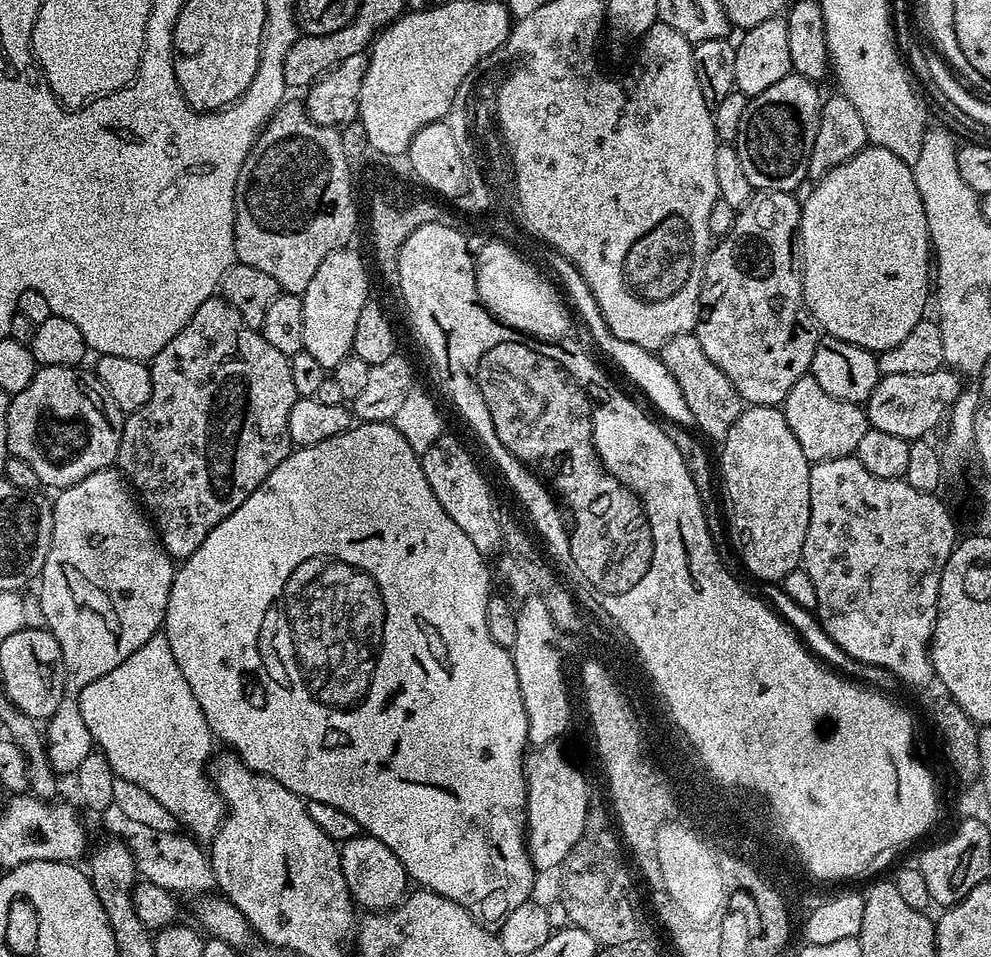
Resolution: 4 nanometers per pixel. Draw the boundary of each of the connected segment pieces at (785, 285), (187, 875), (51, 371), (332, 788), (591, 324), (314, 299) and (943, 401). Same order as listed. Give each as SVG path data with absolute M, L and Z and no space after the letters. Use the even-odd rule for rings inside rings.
M757 191L745 208L736 213L730 234L719 237L704 267L704 288L700 292L701 313L694 334L706 358L730 378L745 405L783 405L790 386L809 375L818 339L818 325L804 308L804 281L794 251L794 237L800 227L799 199L790 192Z
M112 804L101 813L107 832L111 837L120 839L131 850L135 859L137 873L145 880L161 886L173 894L196 894L202 896L211 893L215 889L216 879L213 874L211 857L191 835L181 831L163 832L153 827L147 827L139 821L129 819L127 815Z
M66 366L37 367L34 378L26 390L15 393L8 404L8 452L22 458L38 474L41 485L46 489L63 490L71 484L82 482L90 474L116 464L118 446L124 429L125 413L114 406L114 398L106 394L106 386L98 382L95 371L83 372L83 367Z
M357 423L351 428L347 428L342 434L334 438L326 438L326 442L318 442L309 448L297 447L292 453L283 460L210 534L206 534L206 542L194 550L194 554L189 556L175 569L172 578L172 589L170 598L166 606L164 623L162 625L162 634L170 642L170 654L174 654L174 662L178 662L178 670L182 670L182 678L190 682L190 690L194 690L194 698L198 698L198 706L202 706L202 714L206 714L206 722L210 726L213 737L224 744L229 744L231 751L239 756L241 762L250 770L266 774L274 778L274 782L282 782L286 790L298 794L305 801L327 802L330 806L338 806L338 810L346 810L354 822L358 822L361 829L366 830L367 835L378 838L378 842L386 842L394 854L398 854L398 862L408 871L409 881L416 880L421 889L429 892L437 892L439 896L450 898L458 902L470 915L485 925L492 926L497 922L504 921L522 902L526 902L533 895L532 887L536 884L537 869L532 867L532 859L528 857L528 841L526 839L526 825L528 822L528 781L524 778L524 761L526 759L526 749L528 743L528 719L526 718L526 706L522 702L522 690L518 690L518 674L514 670L514 662L509 649L498 646L490 638L490 630L486 626L486 606L490 589L488 589L488 568L486 557L474 547L474 542L462 534L461 528L442 510L442 502L434 498L434 490L430 490L430 482L426 482L424 465L418 453L412 449L410 442L402 438L400 431L396 429L395 423L386 424L366 424Z
M554 252L548 262L557 276L564 282L565 293L573 306L579 312L585 326L588 328L597 346L626 374L627 378L651 400L651 402L662 412L669 423L683 426L683 428L693 429L695 427L694 414L691 413L686 403L686 398L682 398L682 390L678 387L678 382L671 377L669 370L661 362L659 355L652 353L647 348L635 345L632 342L625 342L614 335L606 326L606 320L602 318L601 308L593 292L586 286L585 279L581 272L565 256Z
M352 246L326 254L322 266L318 266L314 278L310 278L310 286L306 286L302 299L304 351L322 362L326 370L334 369L338 362L342 362L342 358L353 355L352 343L354 330L358 327L358 314L362 314L362 306L370 300L368 272L364 269L363 258Z
M942 367L930 374L890 374L881 376L866 402L866 415L871 427L895 434L906 441L923 440L949 415L962 389L957 373Z

